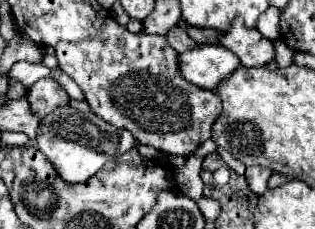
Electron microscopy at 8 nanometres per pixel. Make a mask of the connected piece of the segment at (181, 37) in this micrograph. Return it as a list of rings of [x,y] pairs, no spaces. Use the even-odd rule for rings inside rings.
[[[174,27],[174,29],[170,29],[170,33],[166,35],[166,39],[168,39],[168,43],[170,43],[170,47],[172,49],[176,49],[178,53],[184,53],[184,51],[188,51],[188,49],[194,49],[196,47],[196,41],[194,39],[190,39],[190,35],[182,29],[182,27]]]

